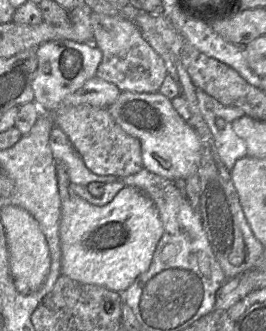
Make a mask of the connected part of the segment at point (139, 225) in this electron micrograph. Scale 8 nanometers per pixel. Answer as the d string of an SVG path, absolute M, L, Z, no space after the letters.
M56 161L56 173L61 199L61 274L83 284L100 285L123 293L139 275L149 269L163 235L164 229L155 203L139 189L126 185L108 204L93 205L71 191L68 170L63 162Z

